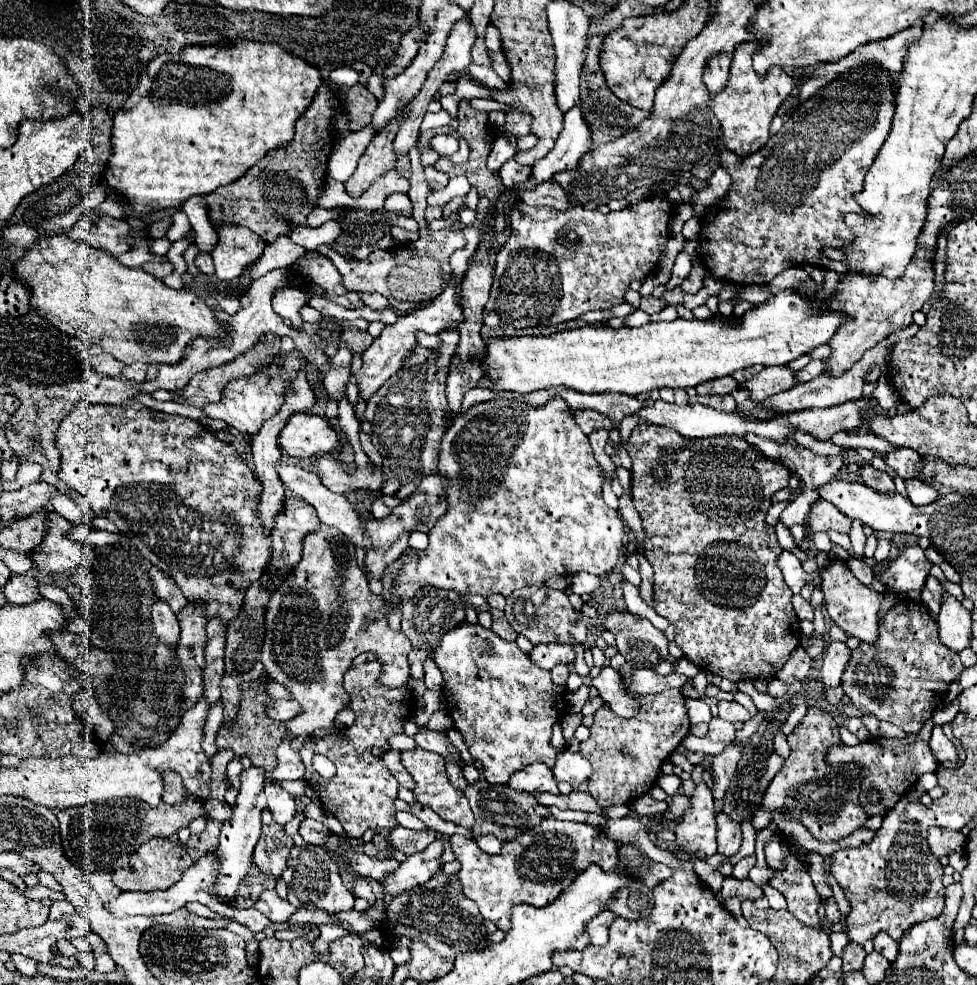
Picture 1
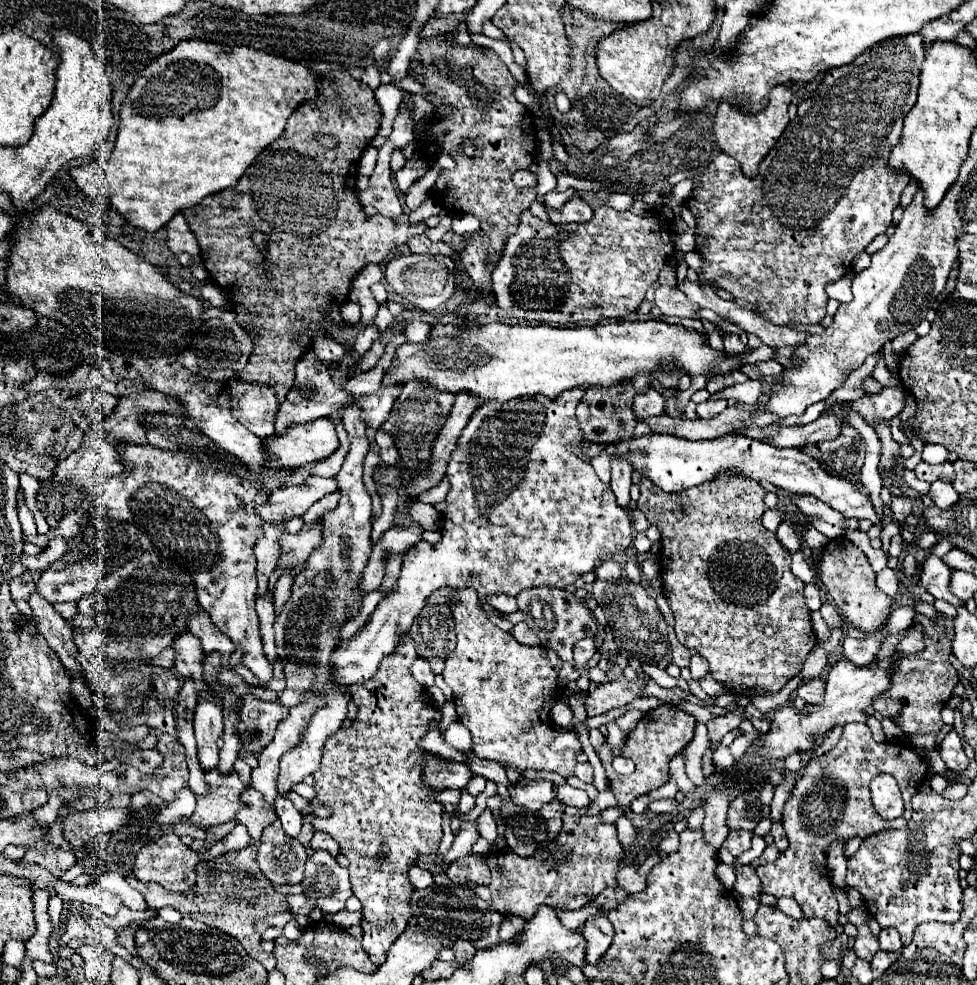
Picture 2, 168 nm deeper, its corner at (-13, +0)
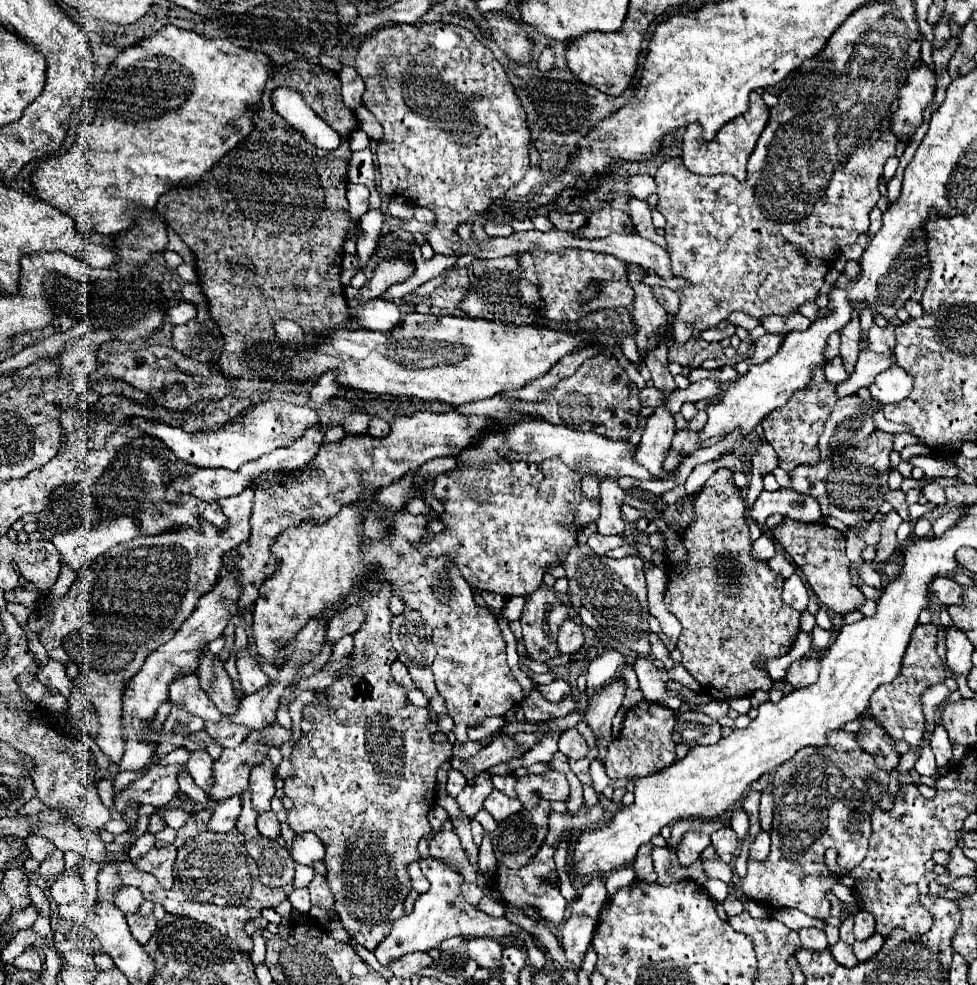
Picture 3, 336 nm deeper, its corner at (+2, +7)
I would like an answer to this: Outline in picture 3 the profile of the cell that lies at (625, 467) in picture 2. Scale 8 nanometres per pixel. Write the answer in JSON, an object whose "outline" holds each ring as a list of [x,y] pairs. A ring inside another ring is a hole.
{"outline":[[[601,481],[601,515],[597,519],[597,531],[601,535],[621,535],[625,521],[621,515],[621,505],[625,503],[627,493],[617,485],[617,481]]]}

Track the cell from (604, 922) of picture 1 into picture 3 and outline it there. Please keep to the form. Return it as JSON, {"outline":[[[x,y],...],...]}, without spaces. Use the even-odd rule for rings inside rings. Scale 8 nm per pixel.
{"outline":[[[569,917],[563,925],[561,947],[565,951],[567,961],[577,965],[579,969],[583,965],[583,957],[593,939],[595,929],[597,929],[597,919],[591,917]]]}

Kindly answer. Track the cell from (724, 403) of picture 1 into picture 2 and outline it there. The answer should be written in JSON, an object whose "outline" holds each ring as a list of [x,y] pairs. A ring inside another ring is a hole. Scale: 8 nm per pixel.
{"outline":[[[706,400],[706,402],[700,402],[696,406],[698,408],[698,418],[714,418],[720,412],[724,412],[726,406],[728,406],[726,400]]]}

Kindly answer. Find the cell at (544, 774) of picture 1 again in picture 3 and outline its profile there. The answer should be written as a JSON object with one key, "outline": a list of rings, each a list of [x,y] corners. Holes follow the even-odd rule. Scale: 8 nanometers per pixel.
{"outline":[[[493,791],[485,801],[483,801],[483,809],[497,821],[505,821],[509,815],[517,813],[523,809],[523,805],[517,801],[517,799],[511,799],[511,797],[505,797],[505,793],[501,791]]]}

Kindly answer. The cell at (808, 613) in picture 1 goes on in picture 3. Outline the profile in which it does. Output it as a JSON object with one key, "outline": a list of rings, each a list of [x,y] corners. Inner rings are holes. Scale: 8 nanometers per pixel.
{"outline":[[[791,575],[785,585],[783,585],[783,601],[793,607],[795,611],[803,613],[807,609],[809,603],[809,595],[807,595],[807,587],[805,583],[799,579],[799,575]]]}

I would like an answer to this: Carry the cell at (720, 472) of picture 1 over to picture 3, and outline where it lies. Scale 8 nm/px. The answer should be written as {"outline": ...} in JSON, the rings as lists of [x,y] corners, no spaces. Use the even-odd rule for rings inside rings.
{"outline":[[[729,469],[715,471],[703,485],[703,489],[695,495],[695,515],[697,515],[695,523],[681,533],[683,545],[689,551],[687,565],[681,567],[669,561],[667,567],[669,587],[665,593],[665,607],[683,625],[683,631],[677,641],[677,649],[683,655],[681,665],[701,685],[701,691],[711,695],[715,701],[749,697],[757,689],[769,691],[773,687],[773,681],[765,671],[755,667],[755,661],[759,657],[783,657],[789,653],[799,633],[801,613],[783,603],[781,599],[783,579],[775,575],[767,567],[767,563],[753,565],[753,557],[749,557],[751,539],[745,521],[745,501],[741,497],[741,489],[735,487]]]}

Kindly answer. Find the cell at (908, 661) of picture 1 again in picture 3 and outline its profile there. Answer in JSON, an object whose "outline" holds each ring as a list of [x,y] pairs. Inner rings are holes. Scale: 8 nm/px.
{"outline":[[[919,625],[913,631],[913,637],[905,651],[899,675],[891,683],[879,685],[873,691],[871,703],[869,703],[871,713],[885,725],[887,733],[897,741],[905,741],[911,749],[917,749],[923,743],[925,717],[921,711],[921,693],[927,687],[945,681],[945,667],[935,651],[935,647],[937,647],[937,627],[935,625]]]}

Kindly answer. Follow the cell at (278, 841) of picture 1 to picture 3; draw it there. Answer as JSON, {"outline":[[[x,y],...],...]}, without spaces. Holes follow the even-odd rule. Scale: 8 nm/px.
{"outline":[[[259,837],[257,841],[245,841],[249,855],[255,859],[265,887],[285,887],[293,883],[295,863],[289,857],[289,851],[277,841]]]}

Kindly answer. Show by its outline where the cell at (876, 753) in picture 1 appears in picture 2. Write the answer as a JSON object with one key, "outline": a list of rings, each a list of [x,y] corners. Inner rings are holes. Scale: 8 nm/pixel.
{"outline":[[[846,724],[840,742],[820,758],[810,760],[804,768],[802,780],[796,782],[792,798],[786,802],[782,814],[782,824],[790,846],[778,856],[776,862],[764,864],[756,870],[762,880],[762,892],[774,894],[776,898],[794,898],[808,918],[822,918],[836,926],[838,902],[830,886],[826,852],[838,838],[868,838],[876,832],[894,828],[892,820],[888,822],[878,816],[870,800],[870,782],[882,772],[896,778],[904,794],[904,812],[912,810],[910,798],[928,780],[928,762],[906,740],[876,742],[866,724]]]}

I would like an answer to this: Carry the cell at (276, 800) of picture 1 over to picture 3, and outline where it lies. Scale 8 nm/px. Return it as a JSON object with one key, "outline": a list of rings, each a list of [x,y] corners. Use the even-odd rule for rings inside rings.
{"outline":[[[265,811],[265,813],[261,813],[261,815],[257,817],[257,829],[259,829],[259,833],[261,833],[263,837],[267,837],[267,839],[277,839],[277,837],[281,835],[281,831],[279,831],[279,821],[277,821],[277,817],[275,817],[273,811]]]}

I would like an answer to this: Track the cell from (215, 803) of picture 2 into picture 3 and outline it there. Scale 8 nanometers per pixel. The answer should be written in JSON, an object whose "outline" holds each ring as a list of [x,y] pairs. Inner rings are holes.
{"outline":[[[275,723],[275,725],[265,727],[265,729],[261,729],[261,731],[249,733],[247,739],[245,739],[239,747],[235,747],[235,749],[223,749],[221,759],[217,759],[217,761],[213,763],[215,783],[213,783],[211,793],[215,795],[215,799],[217,799],[217,801],[223,801],[223,799],[227,799],[227,797],[231,797],[231,795],[241,795],[243,791],[247,791],[247,789],[249,789],[249,771],[251,771],[251,767],[263,763],[265,757],[267,757],[267,751],[269,751],[271,747],[279,747],[279,745],[283,745],[283,743],[289,741],[289,739],[291,739],[291,731],[285,729],[285,727],[281,727],[279,723]]]}

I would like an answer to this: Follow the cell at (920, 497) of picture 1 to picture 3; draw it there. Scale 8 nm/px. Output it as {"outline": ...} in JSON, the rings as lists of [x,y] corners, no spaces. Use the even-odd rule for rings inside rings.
{"outline":[[[931,483],[931,485],[923,487],[923,495],[927,497],[927,501],[931,501],[935,505],[945,505],[945,489],[937,483]]]}

